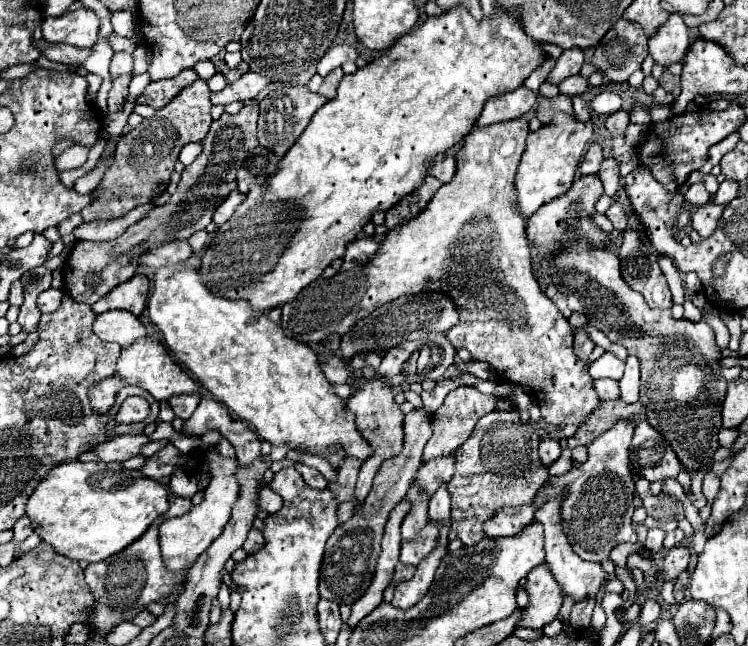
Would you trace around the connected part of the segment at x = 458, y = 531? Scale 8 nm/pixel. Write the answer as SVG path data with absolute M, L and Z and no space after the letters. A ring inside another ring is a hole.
M496 410L482 416L472 436L456 450L456 474L448 482L452 496L452 528L448 538L460 538L466 546L472 546L484 538L482 522L486 522L502 506L520 506L530 502L538 488L548 480L548 468L538 458L538 430L532 422L520 422L518 414L510 410Z

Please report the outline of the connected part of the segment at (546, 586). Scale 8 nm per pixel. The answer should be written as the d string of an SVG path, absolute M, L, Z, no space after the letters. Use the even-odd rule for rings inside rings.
M536 566L526 576L526 592L528 592L528 606L518 608L520 612L520 626L526 628L542 628L544 624L552 622L562 606L562 590L556 584L554 576L550 574L548 566Z

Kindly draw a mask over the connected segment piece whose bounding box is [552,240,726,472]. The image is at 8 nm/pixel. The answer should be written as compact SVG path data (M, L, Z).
M574 242L572 246L564 248L562 254L554 260L552 268L552 282L554 286L568 298L568 308L582 312L588 318L588 324L602 330L612 342L622 344L628 354L640 360L642 370L642 386L640 386L640 402L648 410L648 422L656 428L674 448L680 462L692 472L702 468L718 448L718 430L722 428L720 422L720 406L726 394L726 380L718 378L720 374L720 348L714 342L714 330L703 322L690 320L674 320L672 312L666 310L652 310L644 302L642 294L636 294L620 276L620 260L608 250L600 250L590 246L588 242Z

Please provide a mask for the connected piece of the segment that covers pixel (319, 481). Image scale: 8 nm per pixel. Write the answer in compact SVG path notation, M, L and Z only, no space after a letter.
M294 464L294 468L302 474L302 478L304 478L304 482L308 484L308 486L312 486L312 488L316 488L316 490L324 490L326 486L328 486L328 482L326 482L326 478L316 470L316 468L310 468L310 466L304 466L304 464Z

